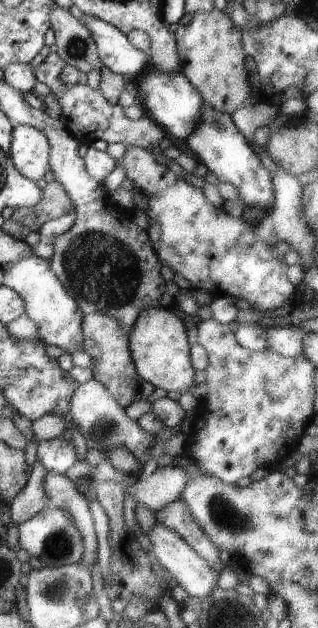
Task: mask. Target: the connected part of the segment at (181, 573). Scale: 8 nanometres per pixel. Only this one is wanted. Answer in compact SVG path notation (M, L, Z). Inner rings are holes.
M156 522L154 528L147 534L153 544L153 554L157 560L175 578L177 585L187 592L189 599L203 600L217 587L218 572L202 556L195 552L173 529Z

